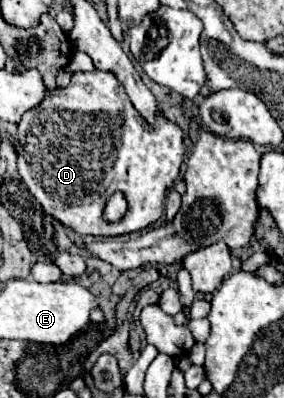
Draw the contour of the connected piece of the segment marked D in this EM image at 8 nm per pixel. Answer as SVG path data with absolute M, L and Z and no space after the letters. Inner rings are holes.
M97 69L73 73L71 83L65 89L51 93L51 97L43 99L43 105L39 103L37 107L29 109L19 121L17 137L21 145L19 149L23 151L17 163L19 175L41 203L45 213L81 235L95 237L125 235L153 225L165 211L167 191L179 177L179 167L185 153L183 131L175 123L167 121L165 117L157 117L155 125L149 127L139 111L131 105L115 75ZM115 191L125 195L129 207L121 221L109 223L103 219L103 211Z

